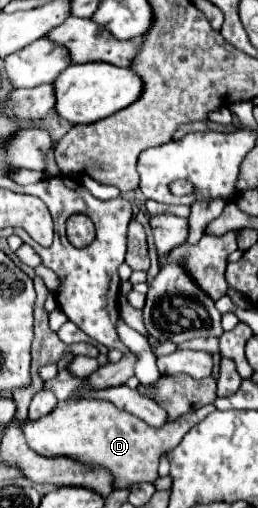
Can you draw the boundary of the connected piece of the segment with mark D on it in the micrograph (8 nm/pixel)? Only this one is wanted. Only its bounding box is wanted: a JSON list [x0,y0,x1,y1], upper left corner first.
[19,400,216,488]

